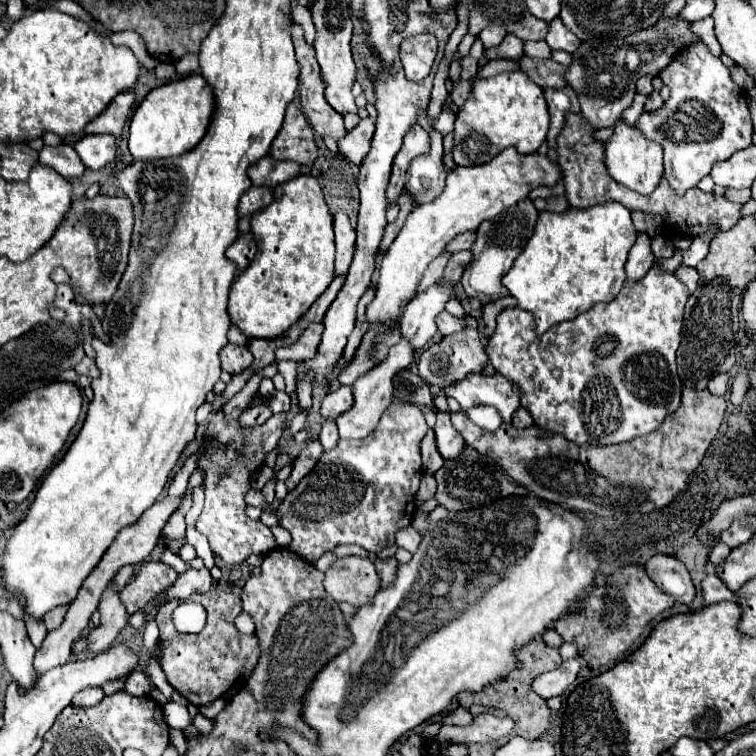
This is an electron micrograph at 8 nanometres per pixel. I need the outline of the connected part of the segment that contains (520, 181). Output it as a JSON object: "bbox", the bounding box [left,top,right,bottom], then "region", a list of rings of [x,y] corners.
{"bbox":[367,147,561,323],"region":[[[515,147],[501,151],[493,161],[477,167],[455,167],[447,175],[445,191],[431,203],[415,207],[399,235],[385,251],[381,259],[381,277],[377,283],[377,295],[367,305],[369,323],[391,323],[401,317],[405,305],[413,297],[419,279],[427,265],[443,253],[445,245],[465,231],[477,231],[485,219],[493,219],[503,209],[517,205],[529,195],[531,189],[541,185],[557,185],[561,181],[561,167],[547,155],[521,155]]]}

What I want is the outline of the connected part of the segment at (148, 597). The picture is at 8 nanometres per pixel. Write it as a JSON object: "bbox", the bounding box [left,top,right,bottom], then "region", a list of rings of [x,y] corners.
{"bbox":[121,563,177,615],"region":[[[143,563],[131,581],[121,591],[121,601],[127,607],[127,613],[133,615],[149,605],[161,591],[165,591],[177,579],[177,571],[165,563]]]}

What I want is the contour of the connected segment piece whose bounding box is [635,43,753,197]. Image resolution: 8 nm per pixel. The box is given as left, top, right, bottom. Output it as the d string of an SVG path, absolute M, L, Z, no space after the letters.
M693 43L689 49L679 53L667 69L663 69L661 79L671 89L671 97L663 103L657 111L643 111L641 117L635 121L635 127L649 139L663 147L665 153L665 181L671 185L675 195L683 195L685 191L693 189L705 175L709 175L711 165L715 161L725 161L731 157L731 153L745 149L751 145L753 135L753 123L751 113L747 109L745 93L731 81L729 69L721 63L719 57L711 55L711 51L705 55L701 43Z

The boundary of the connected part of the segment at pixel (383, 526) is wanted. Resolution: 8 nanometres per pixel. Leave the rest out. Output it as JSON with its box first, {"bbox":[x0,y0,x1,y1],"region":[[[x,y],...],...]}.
{"bbox":[277,403,429,563],"region":[[[391,403],[369,437],[361,441],[341,439],[337,449],[323,453],[311,473],[307,473],[277,507],[279,525],[291,533],[287,549],[307,563],[315,563],[323,553],[333,551],[343,543],[355,543],[371,553],[381,553],[395,539],[395,533],[407,527],[415,515],[415,493],[423,477],[419,443],[427,429],[429,427],[419,407],[411,403]]]}

